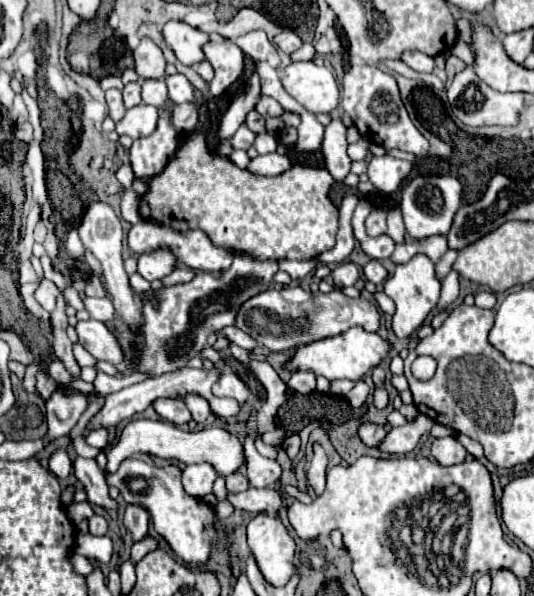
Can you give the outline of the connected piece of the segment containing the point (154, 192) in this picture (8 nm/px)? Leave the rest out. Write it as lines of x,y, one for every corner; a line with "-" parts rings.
192,134
168,162
164,172
150,180
150,190
140,200
140,214
144,220
166,224
180,232
202,228
214,244
234,252
250,252
264,260
306,260
316,258
334,246
338,232
338,208
330,200
334,182
336,180
326,168
308,168
300,164
274,178
256,176
238,168
228,158
212,154
206,148
204,136

